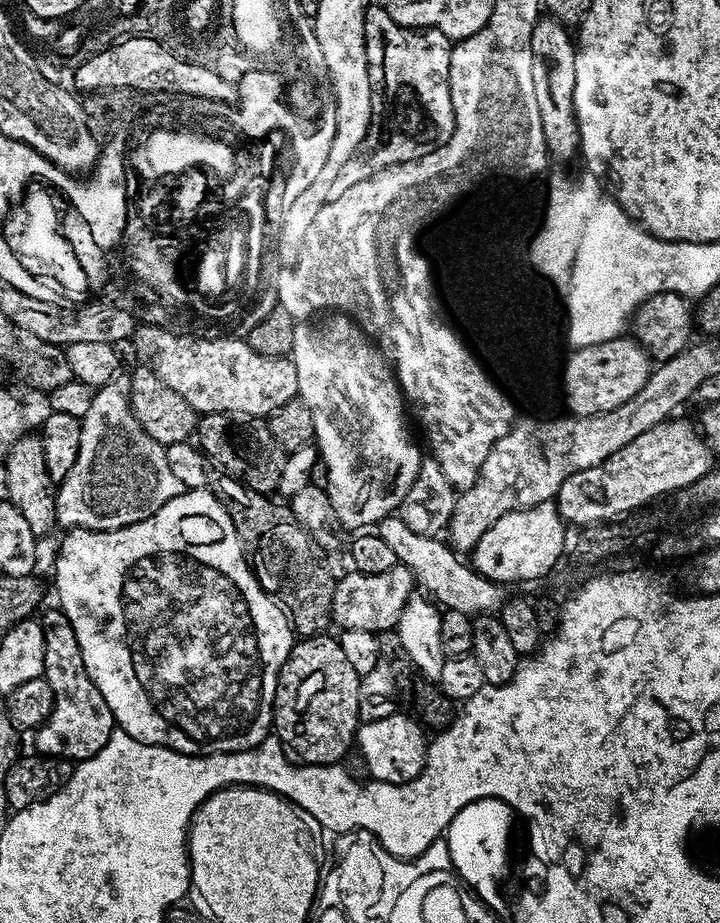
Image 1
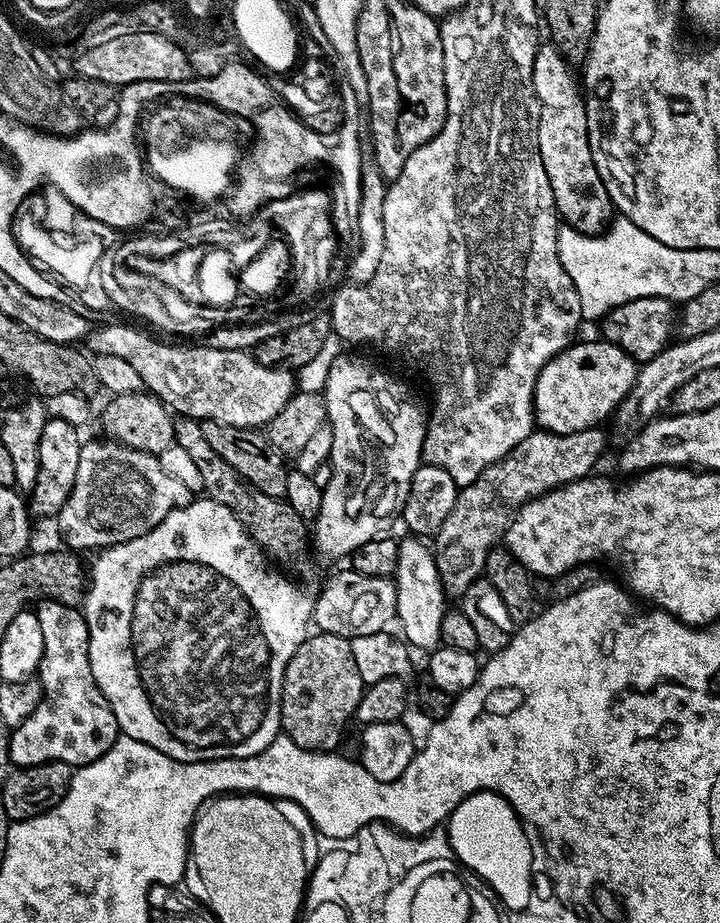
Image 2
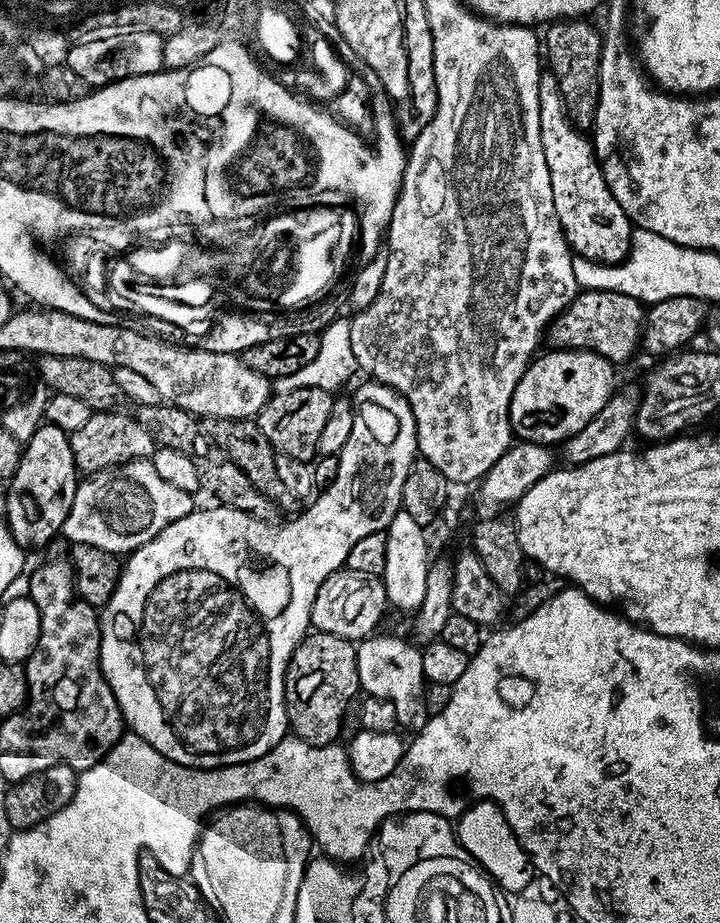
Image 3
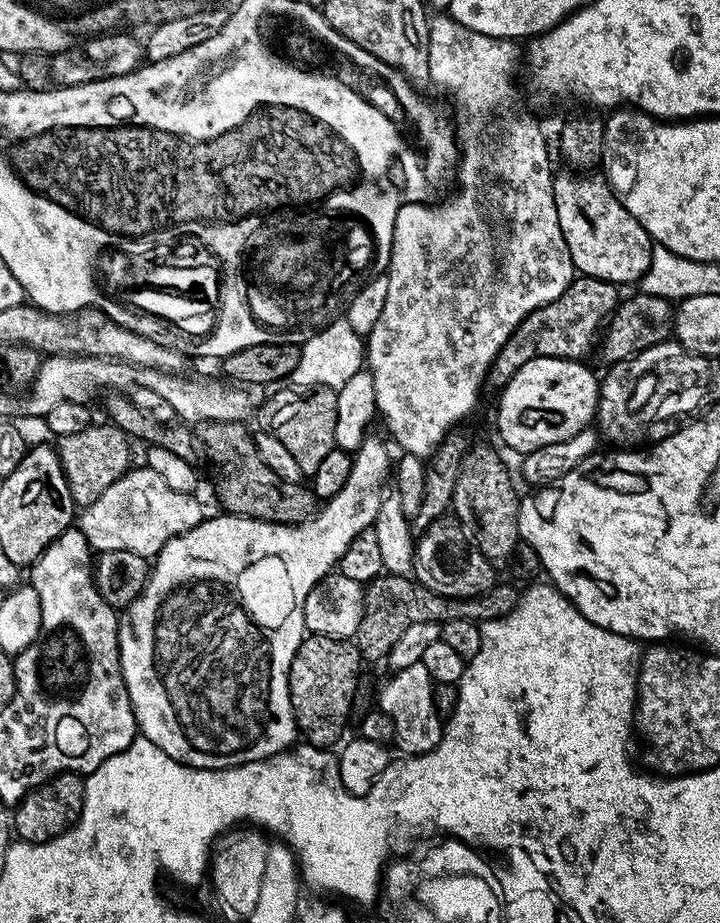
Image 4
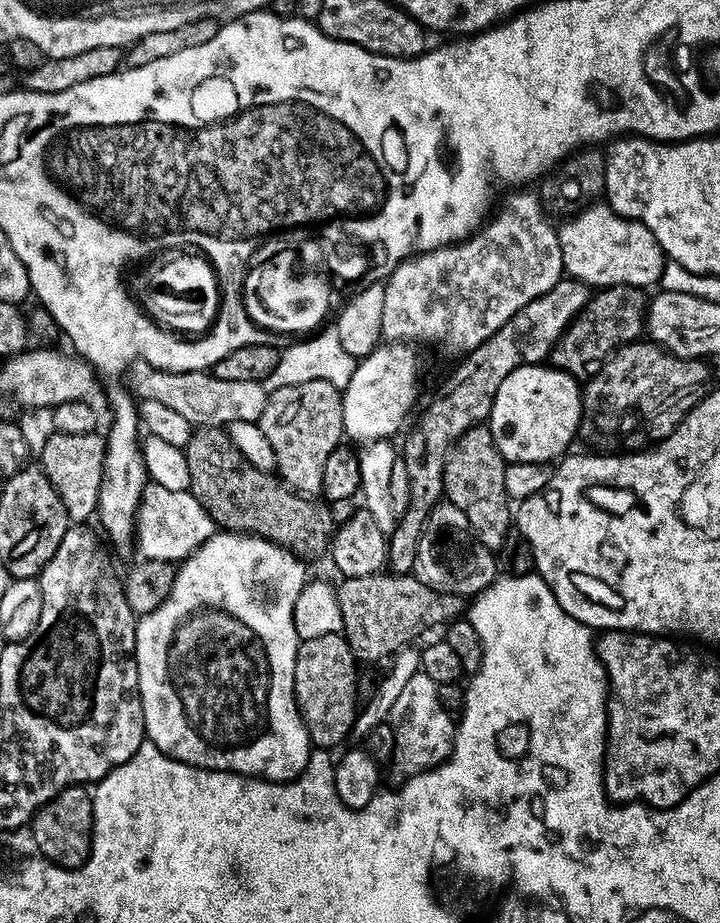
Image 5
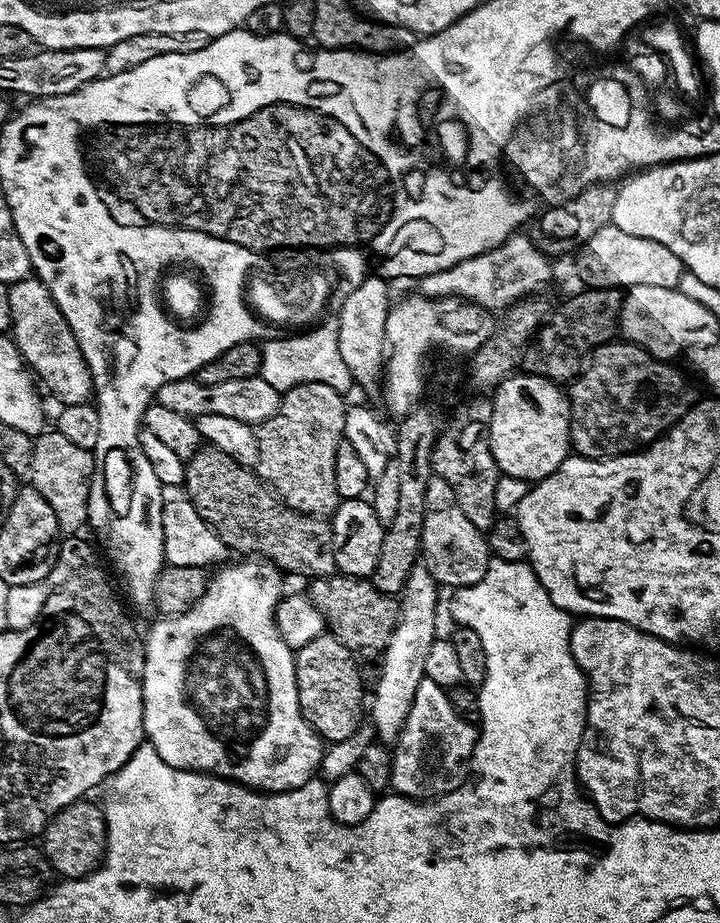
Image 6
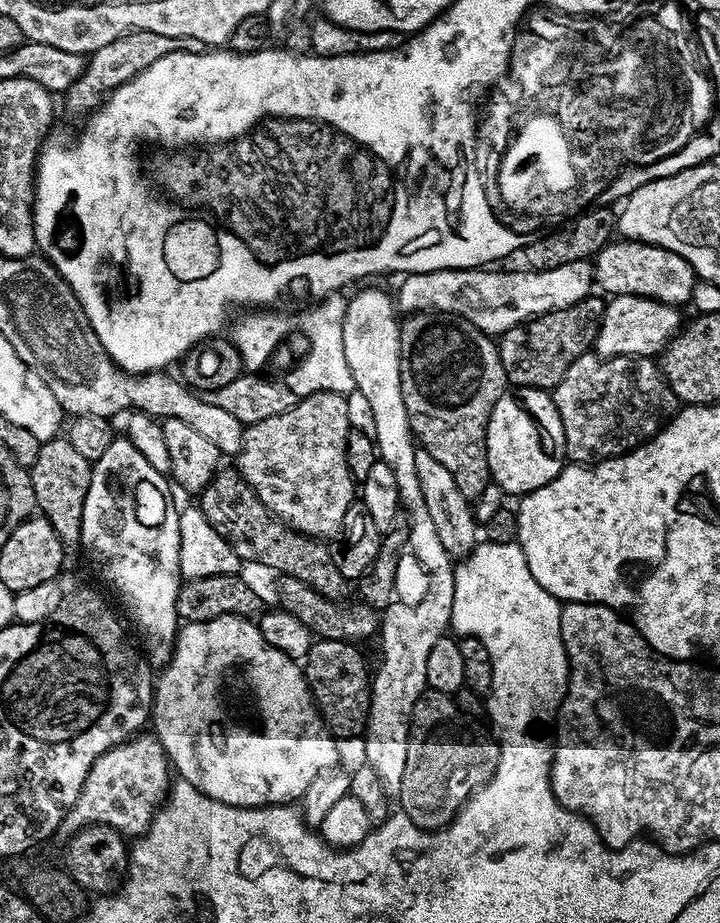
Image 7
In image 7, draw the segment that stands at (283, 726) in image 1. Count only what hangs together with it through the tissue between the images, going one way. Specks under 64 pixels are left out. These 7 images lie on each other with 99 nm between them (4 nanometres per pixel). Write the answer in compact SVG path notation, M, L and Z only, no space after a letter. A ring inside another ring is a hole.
M317 639L302 662L302 671L308 681L308 690L319 712L324 727L333 737L365 735L368 726L368 707L372 701L370 668L364 665L364 656L355 643L346 640Z

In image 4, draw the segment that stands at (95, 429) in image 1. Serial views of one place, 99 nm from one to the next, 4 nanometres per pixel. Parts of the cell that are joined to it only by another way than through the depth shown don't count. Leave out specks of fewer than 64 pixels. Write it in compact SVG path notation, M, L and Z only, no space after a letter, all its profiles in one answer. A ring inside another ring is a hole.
M146 466L135 468L106 486L95 502L79 513L80 532L86 534L88 547L97 553L130 550L145 558L155 558L170 538L186 534L205 519L206 511L193 493L166 486L166 482Z

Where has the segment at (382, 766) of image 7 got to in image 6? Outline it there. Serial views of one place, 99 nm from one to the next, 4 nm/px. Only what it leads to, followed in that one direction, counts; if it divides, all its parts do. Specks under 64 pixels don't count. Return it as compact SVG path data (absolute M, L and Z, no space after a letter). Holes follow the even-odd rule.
M375 274L365 275L364 281L343 297L338 309L338 350L342 350L342 362L350 370L353 381L364 388L381 383L386 363L386 318L390 307L388 300L389 281ZM427 567L413 568L408 584L399 597L400 618L393 636L382 651L384 665L380 668L380 681L376 684L376 697L370 700L370 723L375 735L384 742L395 742L405 731L406 714L414 702L418 682L426 679L426 654L438 639L436 632L436 590L438 583Z

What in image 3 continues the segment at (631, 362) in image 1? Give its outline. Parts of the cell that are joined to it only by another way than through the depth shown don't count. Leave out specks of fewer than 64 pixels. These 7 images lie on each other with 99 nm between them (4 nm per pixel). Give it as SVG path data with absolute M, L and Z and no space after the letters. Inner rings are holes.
M548 350L545 356L537 355L514 386L514 398L510 398L513 433L521 441L545 446L570 439L606 406L618 384L612 372L614 365L597 352Z

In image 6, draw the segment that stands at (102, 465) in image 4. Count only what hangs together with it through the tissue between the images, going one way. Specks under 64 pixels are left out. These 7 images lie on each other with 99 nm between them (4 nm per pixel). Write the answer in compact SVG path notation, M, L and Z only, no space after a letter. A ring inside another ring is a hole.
M45 430L41 432L39 436L33 439L32 445L34 446L34 458L30 458L30 470L28 471L31 487L36 488L38 494L42 494L42 498L46 498L46 502L50 502L50 510L54 510L54 518L58 518L58 526L64 536L74 536L83 533L85 531L83 528L86 528L88 524L88 495L90 494L90 486L92 485L92 473L96 470L96 461L93 453L79 446L74 446L73 442L70 442L65 435L57 430Z

